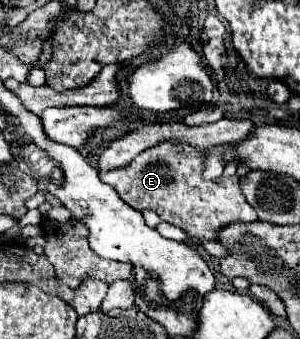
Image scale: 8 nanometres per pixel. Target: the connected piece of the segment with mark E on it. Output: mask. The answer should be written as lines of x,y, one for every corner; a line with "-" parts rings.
171,141
159,143
159,145
139,153
127,167
99,173
99,177
103,183
111,185
117,191
117,195
133,209
137,209
137,211
153,209
161,217
161,221
167,221
171,225
181,227
189,235
189,241
193,245
201,245
203,241
217,239
219,229
227,227
231,223
257,221
255,209
251,209
251,205
247,205
247,201
239,189
239,177
233,175
227,179
219,177
215,181
205,181
203,179
203,153
199,153
197,147
191,147
187,143
175,143
175,145
171,145

